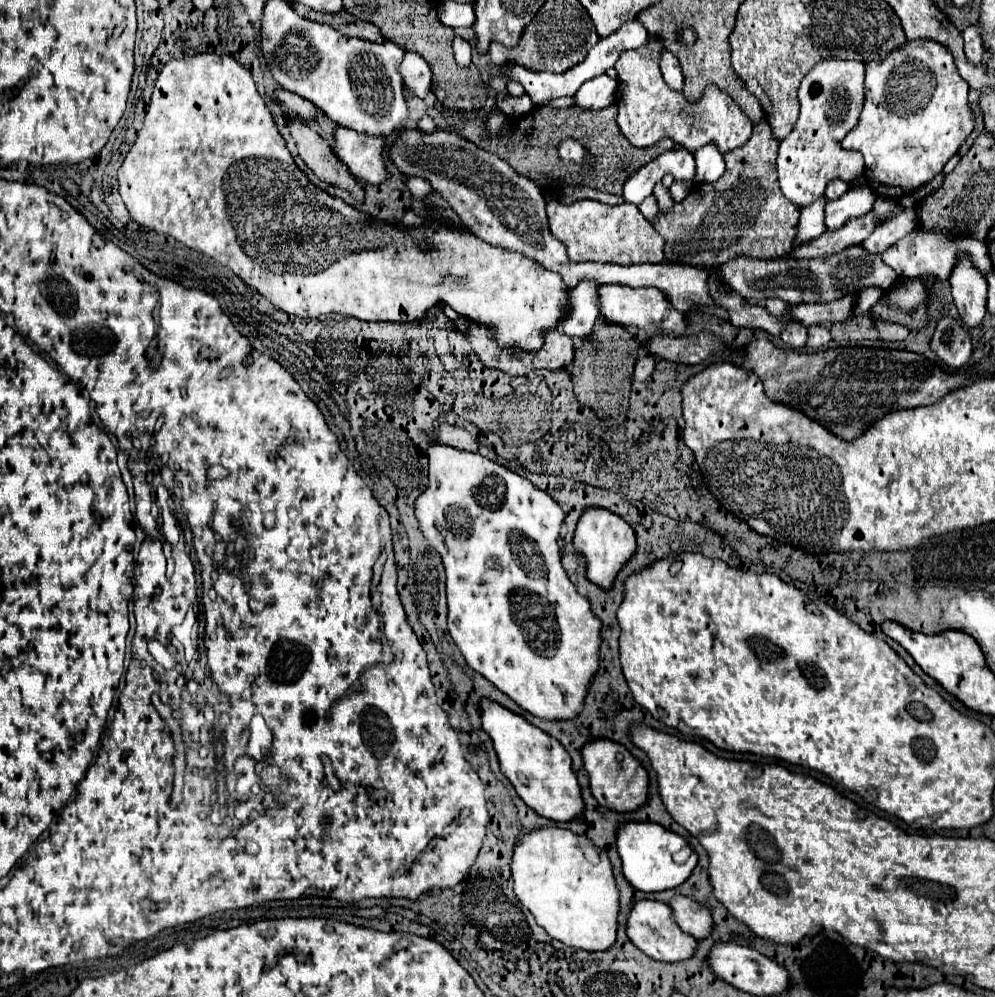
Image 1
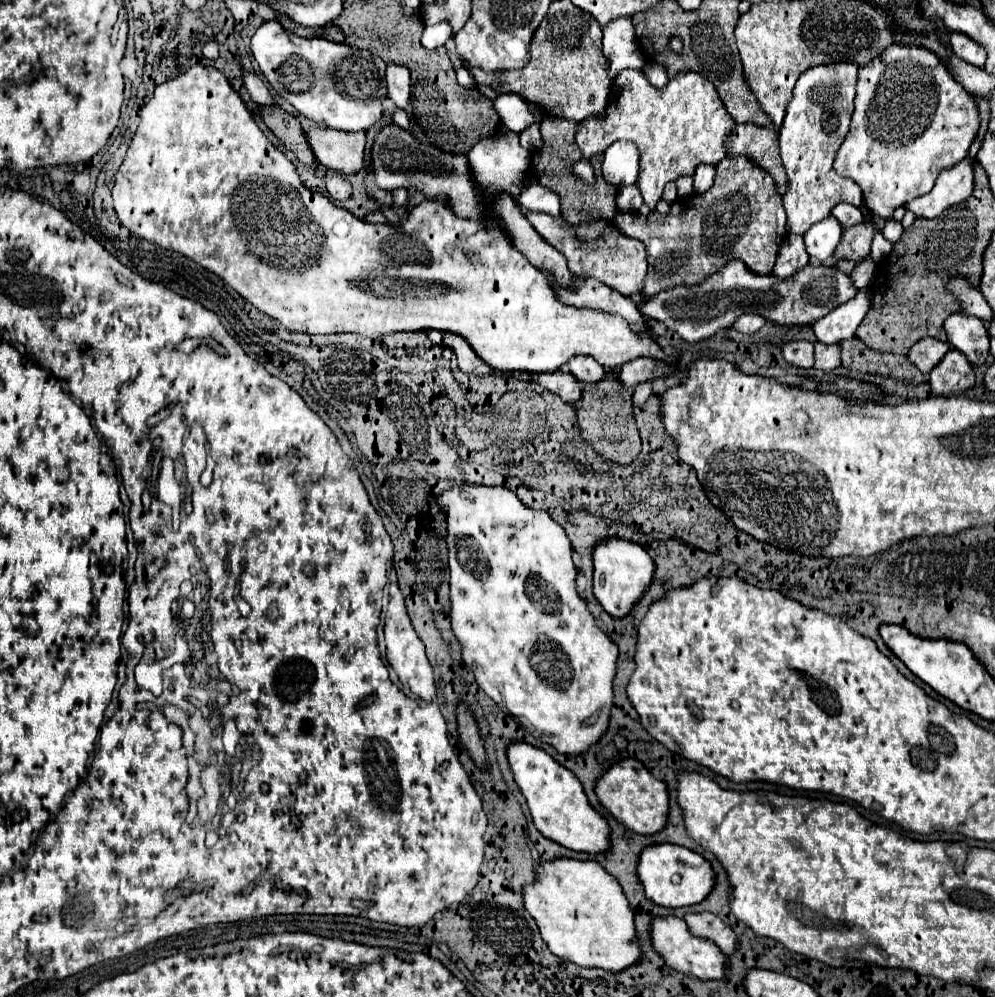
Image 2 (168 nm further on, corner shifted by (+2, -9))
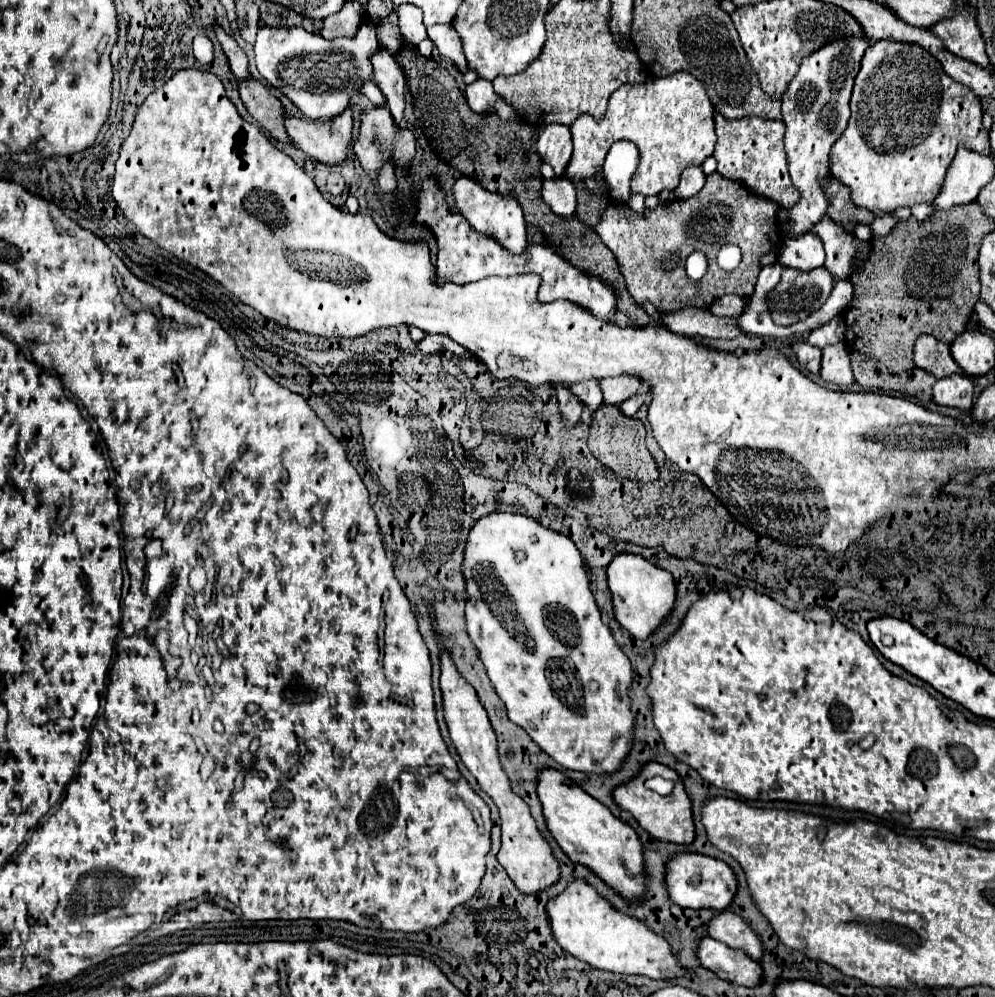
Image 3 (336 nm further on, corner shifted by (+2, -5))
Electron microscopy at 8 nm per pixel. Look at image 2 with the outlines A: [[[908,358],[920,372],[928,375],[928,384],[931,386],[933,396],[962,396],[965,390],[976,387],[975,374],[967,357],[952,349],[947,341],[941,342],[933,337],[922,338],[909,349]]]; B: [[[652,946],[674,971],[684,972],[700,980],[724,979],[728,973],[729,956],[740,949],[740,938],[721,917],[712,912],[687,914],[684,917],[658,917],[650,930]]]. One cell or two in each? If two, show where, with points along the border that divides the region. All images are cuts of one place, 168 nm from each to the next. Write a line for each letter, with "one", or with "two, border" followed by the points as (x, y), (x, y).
A: two, border (950, 347), (940, 361), (928, 375)
B: two, border (684, 917), (686, 926), (694, 935), (710, 939), (728, 956)

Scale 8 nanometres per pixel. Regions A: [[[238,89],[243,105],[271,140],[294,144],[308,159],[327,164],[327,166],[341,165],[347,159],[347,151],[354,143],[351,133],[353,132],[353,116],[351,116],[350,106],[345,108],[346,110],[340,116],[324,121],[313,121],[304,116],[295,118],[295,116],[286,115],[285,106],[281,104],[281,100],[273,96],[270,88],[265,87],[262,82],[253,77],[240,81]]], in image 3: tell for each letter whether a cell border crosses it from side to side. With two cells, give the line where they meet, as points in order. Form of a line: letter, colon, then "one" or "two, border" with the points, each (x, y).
A: two, border (286, 115), (284, 127), (292, 143)

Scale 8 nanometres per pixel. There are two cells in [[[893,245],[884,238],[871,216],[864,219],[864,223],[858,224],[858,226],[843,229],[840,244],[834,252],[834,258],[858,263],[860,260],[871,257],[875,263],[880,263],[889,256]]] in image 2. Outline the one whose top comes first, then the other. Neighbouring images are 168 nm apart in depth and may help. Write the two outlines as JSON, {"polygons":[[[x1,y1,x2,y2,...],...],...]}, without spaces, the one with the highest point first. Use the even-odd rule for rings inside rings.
{"polygons":[[[873,216,864,219,864,223,871,224,871,226,874,226,874,228,877,229,876,234,873,237,870,257,875,263,880,263,881,260,884,260,884,258,889,256,894,244,891,244,889,240,884,238,884,235,878,230,877,225,874,223]],[[868,223,844,228,840,244,838,244,834,252,835,260,845,259,858,263,858,261,870,257,873,237,876,231,877,229]]]}

